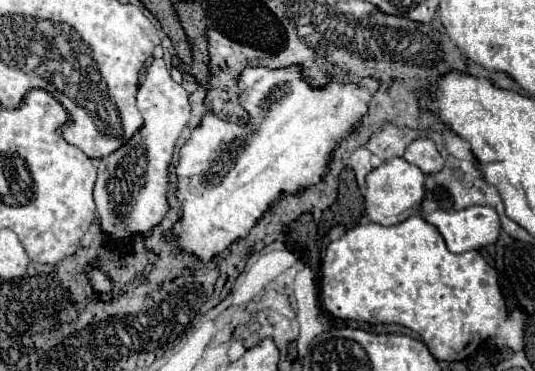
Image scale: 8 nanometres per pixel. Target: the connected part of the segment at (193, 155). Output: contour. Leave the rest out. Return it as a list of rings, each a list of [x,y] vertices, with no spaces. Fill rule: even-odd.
[[[244,68],[238,78],[242,90],[240,104],[248,110],[250,122],[238,126],[222,122],[212,112],[204,116],[200,126],[192,132],[190,140],[180,148],[178,172],[178,202],[182,206],[182,220],[174,224],[172,232],[178,238],[178,246],[186,252],[194,252],[202,260],[210,260],[214,252],[226,250],[234,240],[246,236],[250,228],[262,218],[270,200],[278,200],[282,192],[298,192],[306,184],[316,184],[326,172],[330,152],[338,146],[342,136],[354,128],[354,124],[366,114],[366,104],[374,94],[374,80],[362,80],[362,84],[328,84],[326,88],[310,88],[300,80],[298,68]]]

